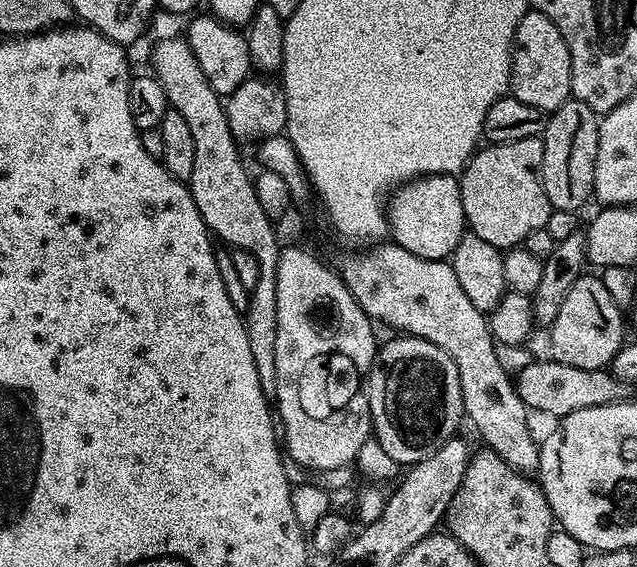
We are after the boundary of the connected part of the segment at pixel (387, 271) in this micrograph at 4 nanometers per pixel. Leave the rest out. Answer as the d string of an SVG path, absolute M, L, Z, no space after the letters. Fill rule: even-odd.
M382 241L371 246L363 255L350 255L340 266L342 280L346 287L356 297L356 301L364 309L364 313L369 315L371 320L379 324L387 323L390 327L395 327L395 332L414 335L418 339L426 339L432 345L442 347L448 357L456 365L460 373L460 389L462 390L462 410L465 418L474 422L476 430L482 434L482 439L489 450L497 452L518 471L523 473L534 473L538 469L538 452L540 450L539 440L534 440L534 435L530 432L530 419L528 408L518 395L518 389L512 375L506 372L504 364L498 360L498 355L494 352L496 340L490 331L487 316L472 301L468 301L468 296L464 294L464 289L460 289L460 281L456 281L456 273L449 262L441 259L425 259L416 257L416 253L408 253L398 243L393 241Z

